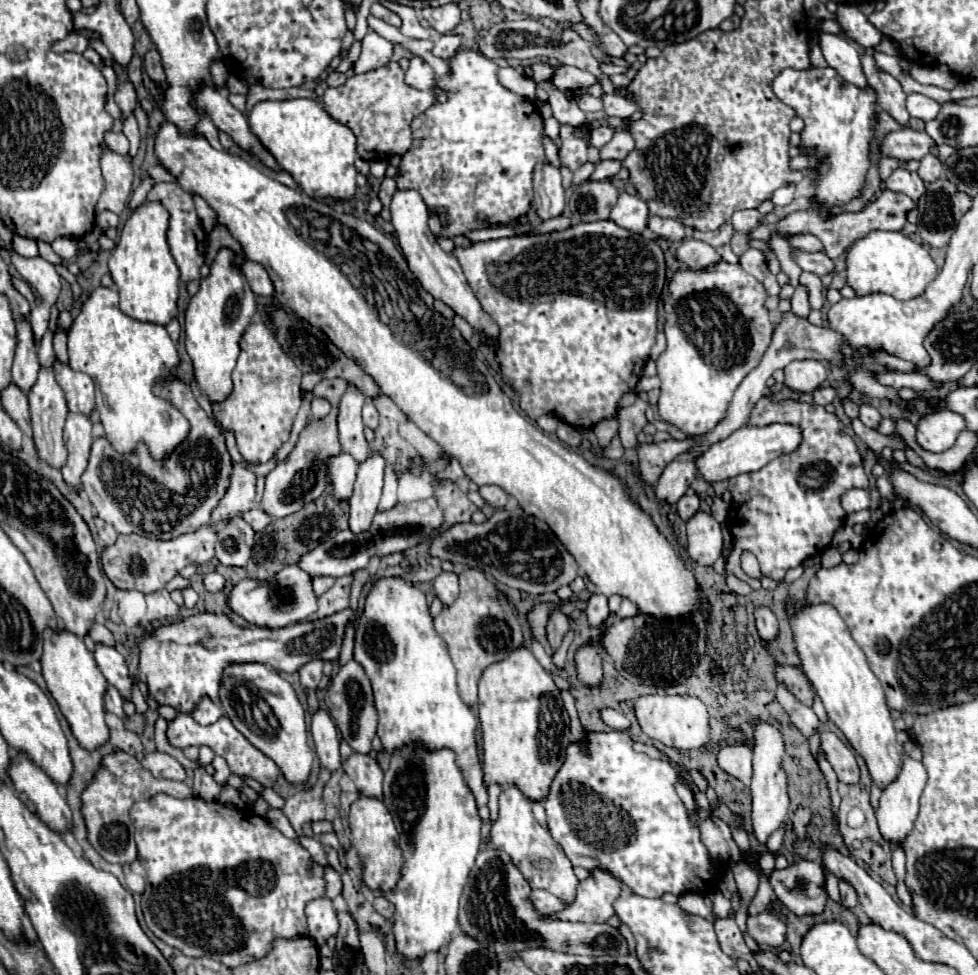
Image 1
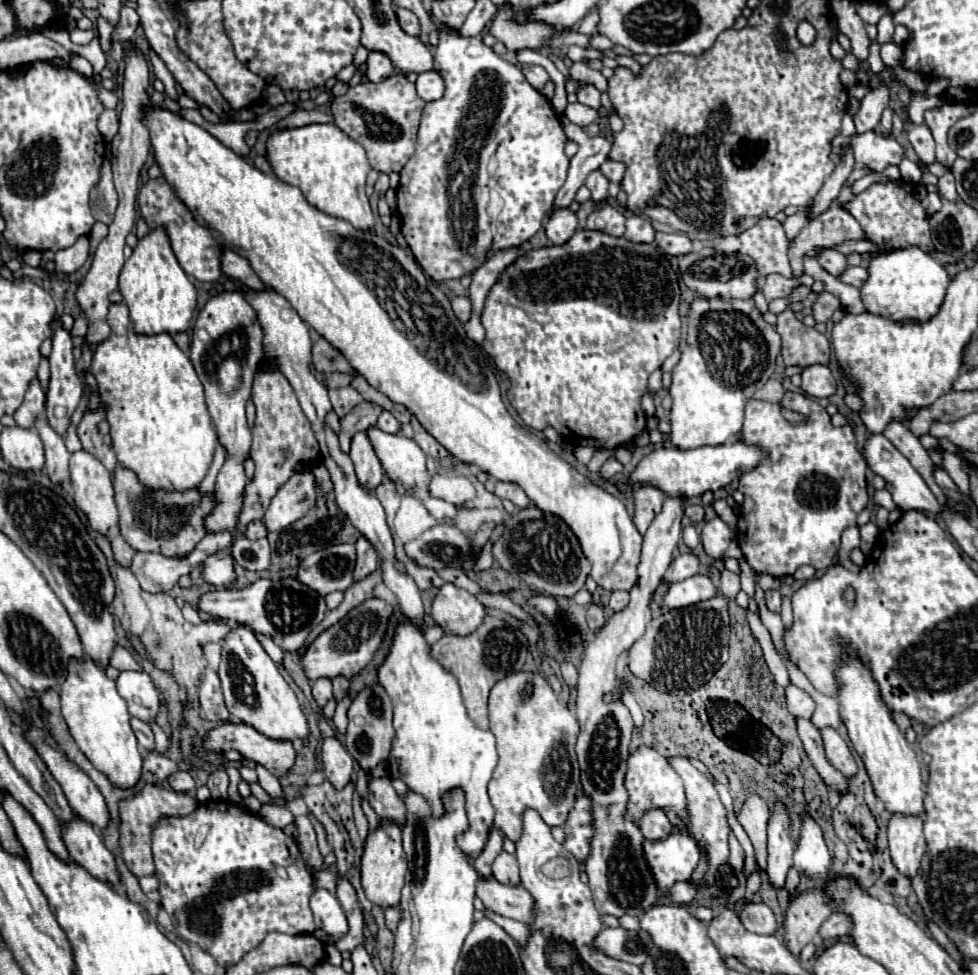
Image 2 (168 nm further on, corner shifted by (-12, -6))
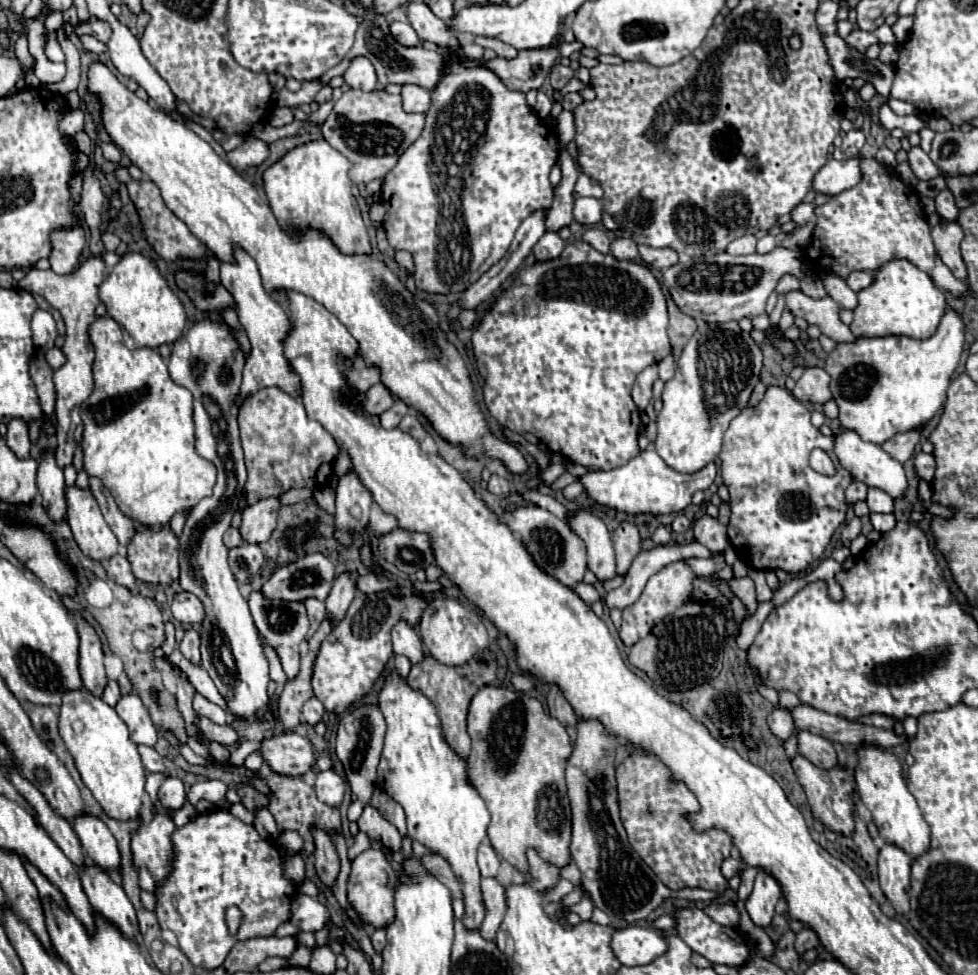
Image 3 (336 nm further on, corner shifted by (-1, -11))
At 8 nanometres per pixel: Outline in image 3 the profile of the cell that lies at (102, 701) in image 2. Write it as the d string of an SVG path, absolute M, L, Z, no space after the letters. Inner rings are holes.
M85 688L69 692L63 696L59 734L65 740L85 786L93 792L103 812L115 820L137 820L143 806L147 774L137 746L129 740L125 722L117 716L117 712L101 698L85 692Z

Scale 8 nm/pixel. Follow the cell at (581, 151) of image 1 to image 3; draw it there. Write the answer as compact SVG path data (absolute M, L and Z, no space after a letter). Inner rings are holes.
M581 198L581 200L575 200L573 220L579 222L579 224L583 224L583 226L601 224L601 220L603 220L601 202L595 200L595 198Z

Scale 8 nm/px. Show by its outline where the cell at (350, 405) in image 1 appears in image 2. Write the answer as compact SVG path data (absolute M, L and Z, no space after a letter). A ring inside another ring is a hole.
M358 431L352 437L352 449L350 449L350 459L354 461L356 467L356 475L360 479L360 483L368 489L376 489L376 485L380 483L380 479L384 477L384 469L380 459L374 453L374 447L368 439L366 431Z

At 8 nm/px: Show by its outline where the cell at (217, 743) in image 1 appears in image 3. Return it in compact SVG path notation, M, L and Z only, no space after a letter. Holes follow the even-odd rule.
M283 732L265 738L261 752L269 768L285 776L303 776L315 766L315 748L311 740L299 732Z

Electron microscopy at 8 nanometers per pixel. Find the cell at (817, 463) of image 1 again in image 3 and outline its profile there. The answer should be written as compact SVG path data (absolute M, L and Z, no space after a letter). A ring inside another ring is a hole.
M769 386L763 400L755 408L747 406L745 412L741 412L741 416L737 416L725 432L719 458L723 484L731 494L731 522L727 526L727 534L739 558L743 558L751 568L781 568L791 574L803 572L809 564L823 556L833 532L845 520L845 488L851 482L851 474L839 464L837 456L833 454L833 438L823 436L809 418L811 412L793 394L789 394L787 388ZM813 448L821 448L829 454L837 470L835 476L823 476L809 466L809 454Z

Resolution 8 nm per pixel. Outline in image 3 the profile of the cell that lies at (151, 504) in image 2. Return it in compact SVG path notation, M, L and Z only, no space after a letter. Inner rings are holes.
M165 526L159 532L143 530L127 548L133 574L141 582L167 586L179 578L179 538Z

